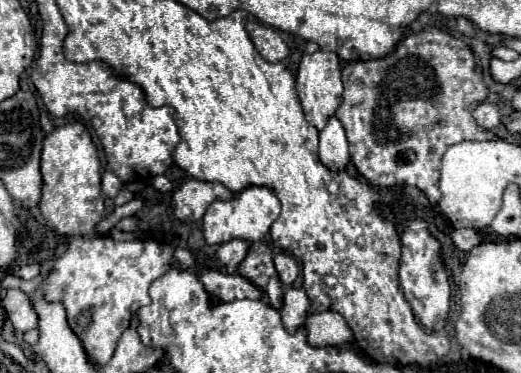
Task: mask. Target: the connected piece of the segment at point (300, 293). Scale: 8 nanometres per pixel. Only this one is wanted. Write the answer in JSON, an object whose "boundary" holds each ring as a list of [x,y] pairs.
{"boundary":[[[290,286],[282,298],[282,308],[280,308],[282,324],[288,330],[296,330],[308,318],[308,308],[310,308],[310,298],[304,292],[304,288]]]}

